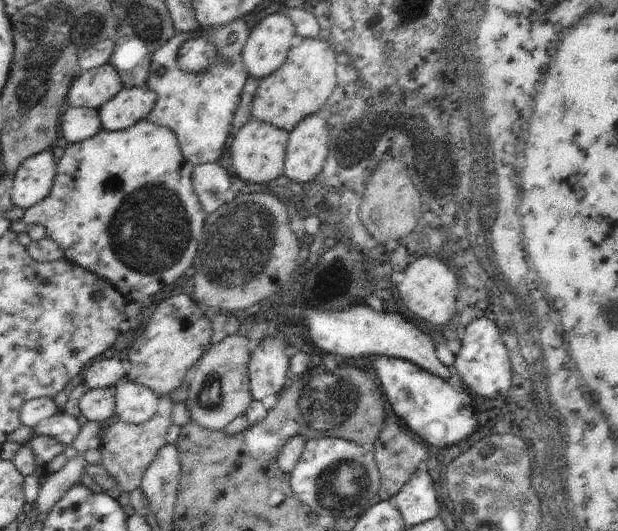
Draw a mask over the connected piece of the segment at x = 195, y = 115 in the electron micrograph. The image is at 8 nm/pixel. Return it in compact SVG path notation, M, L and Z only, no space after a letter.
M243 19L233 20L223 27L212 28L210 40L219 49L217 57L209 69L197 73L182 70L177 61L179 48L193 35L190 31L174 34L152 55L146 86L156 92L157 101L147 119L174 132L180 150L190 164L203 165L218 162L224 154L236 106L250 75L242 60L243 46L247 41L249 29Z

